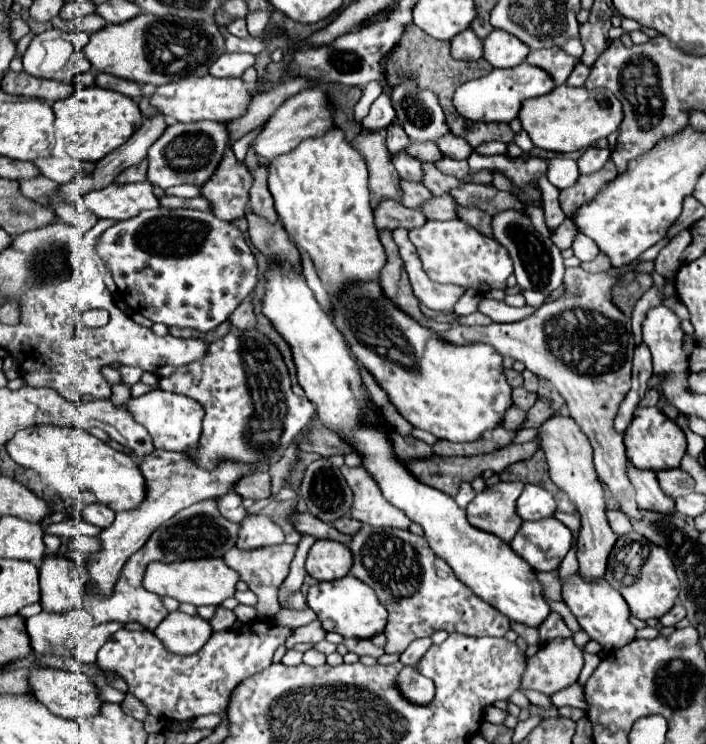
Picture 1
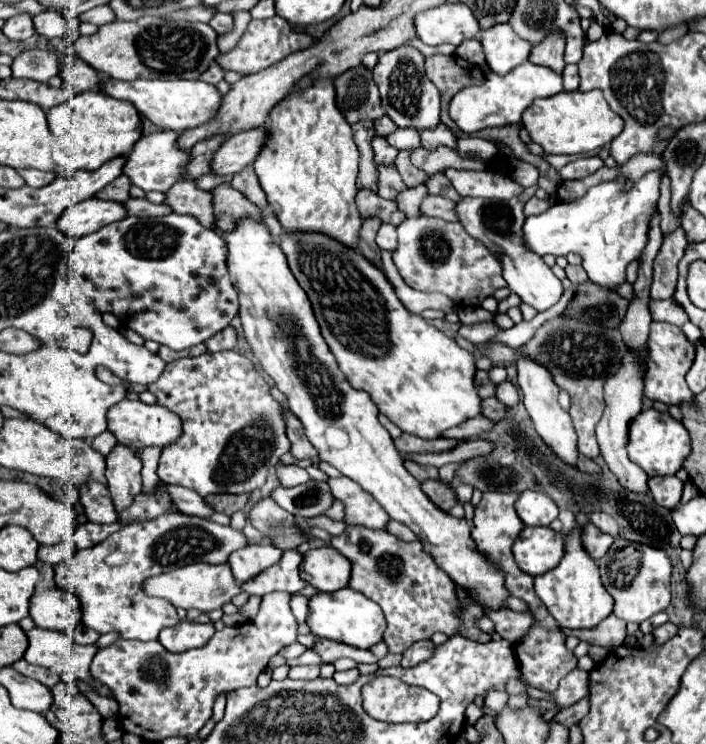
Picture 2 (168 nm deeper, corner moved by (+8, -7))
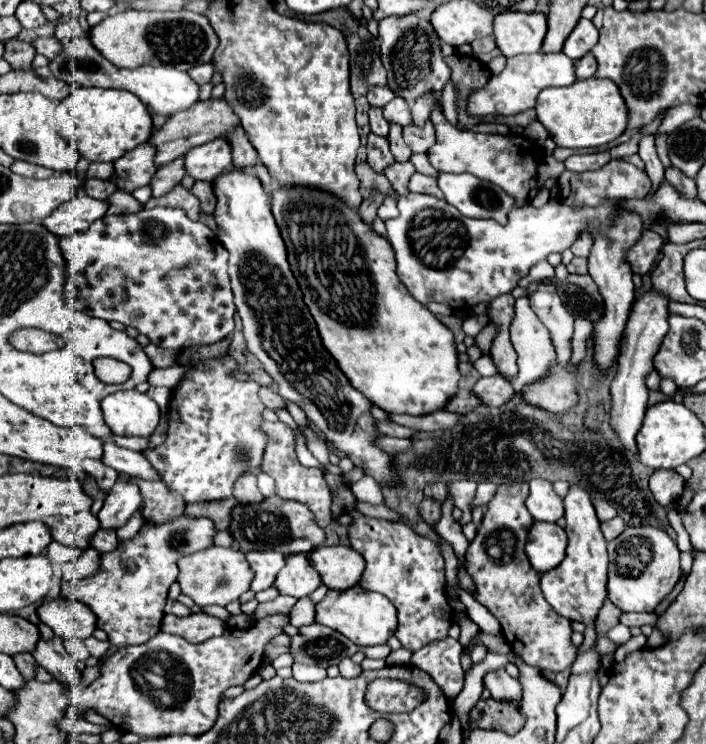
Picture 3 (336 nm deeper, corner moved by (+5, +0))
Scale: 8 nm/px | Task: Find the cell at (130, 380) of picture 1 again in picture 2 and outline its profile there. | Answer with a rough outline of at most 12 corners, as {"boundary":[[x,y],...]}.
{"boundary":[[239,351],[167,363],[165,483],[251,493],[291,449]]}

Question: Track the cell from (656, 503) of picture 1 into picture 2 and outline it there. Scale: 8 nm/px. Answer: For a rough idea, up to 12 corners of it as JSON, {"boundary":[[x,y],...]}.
{"boundary":[[633,349],[605,381],[597,441],[633,493],[647,473],[627,457],[629,423],[643,407],[645,359]]}

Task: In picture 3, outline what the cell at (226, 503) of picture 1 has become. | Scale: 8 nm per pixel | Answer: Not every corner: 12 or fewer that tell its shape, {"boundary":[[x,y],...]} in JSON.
{"boundary":[[104,442],[102,462],[120,476],[162,482],[140,452]]}

